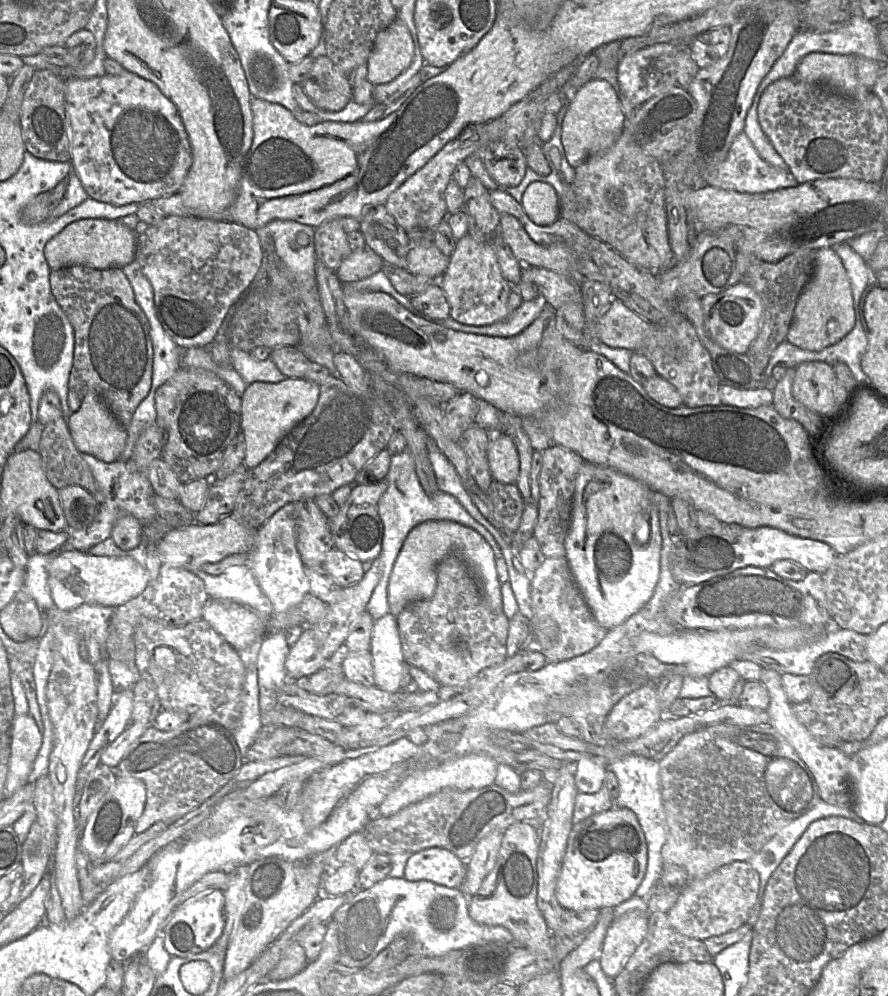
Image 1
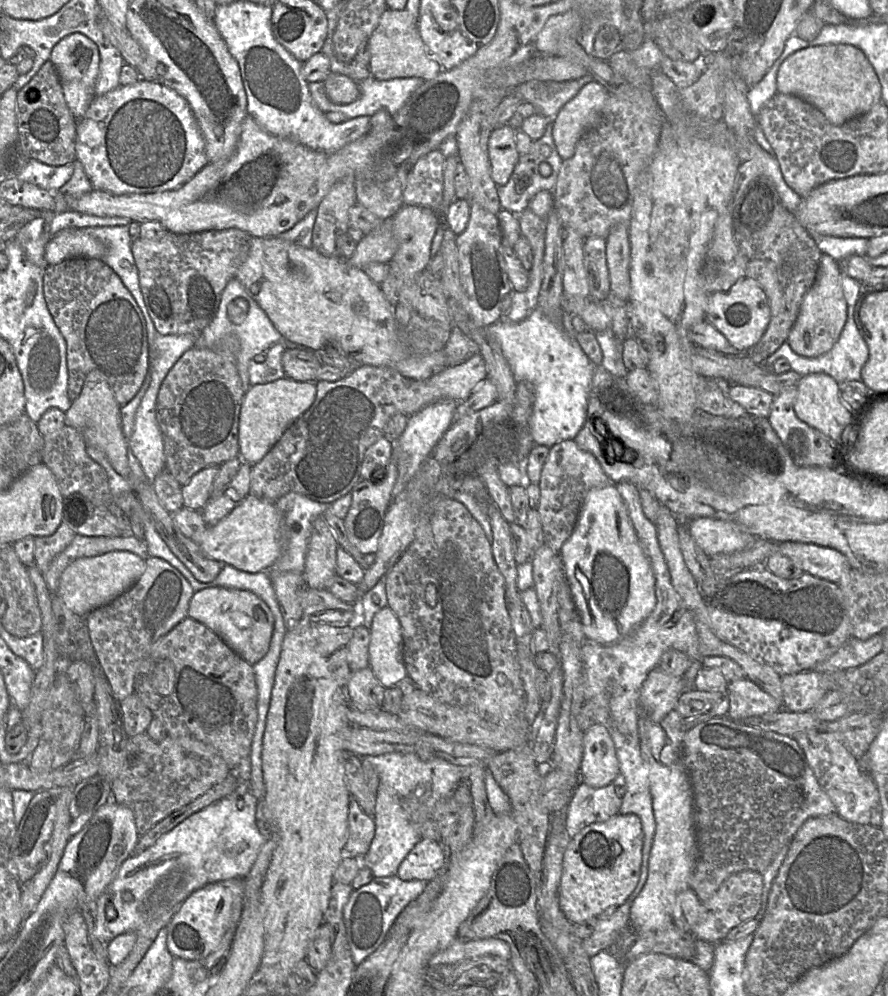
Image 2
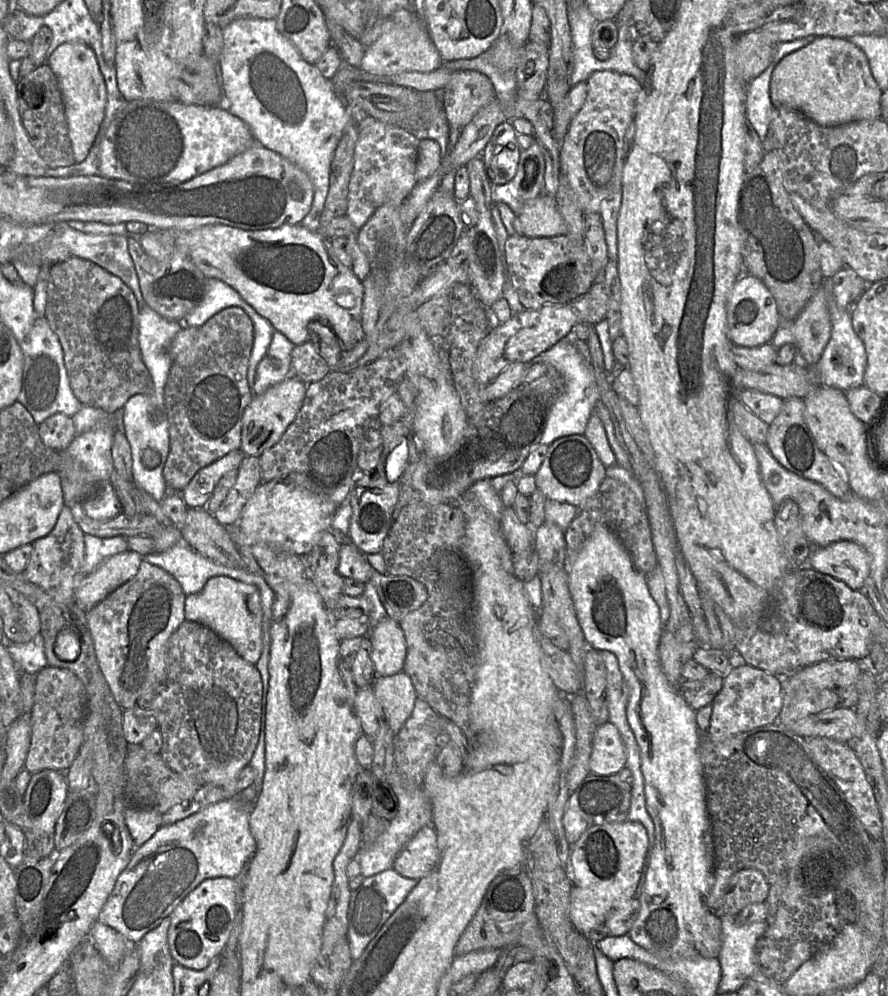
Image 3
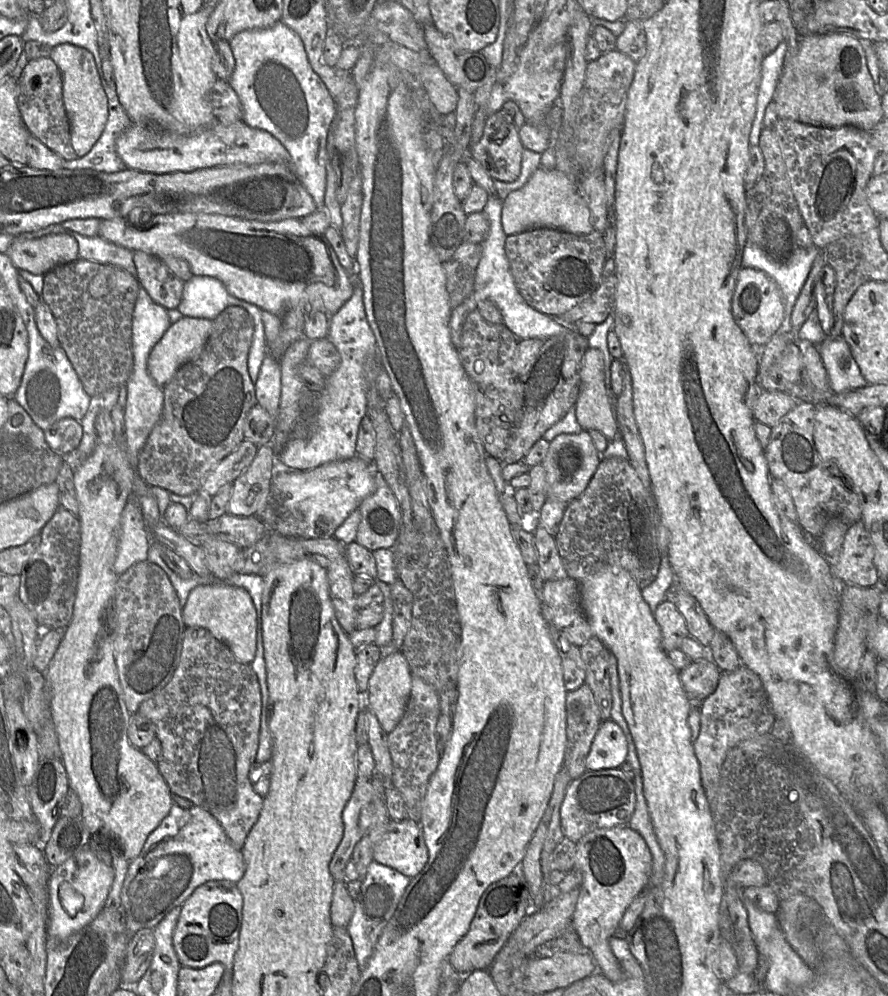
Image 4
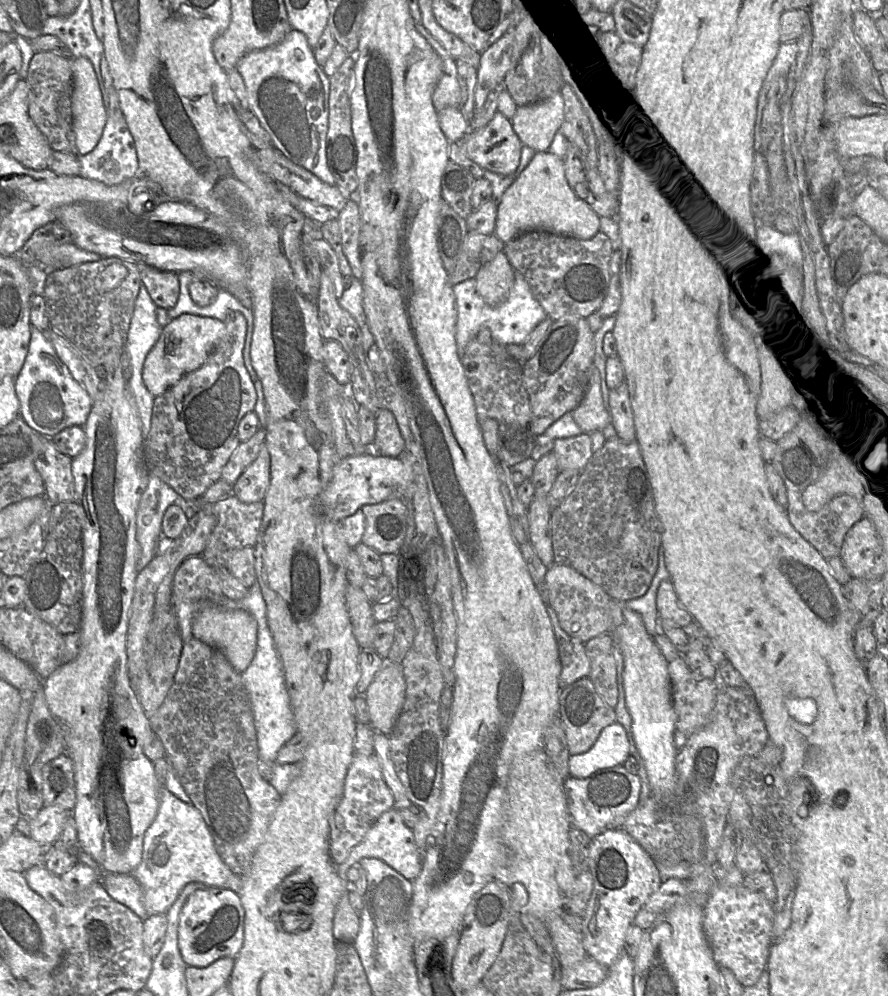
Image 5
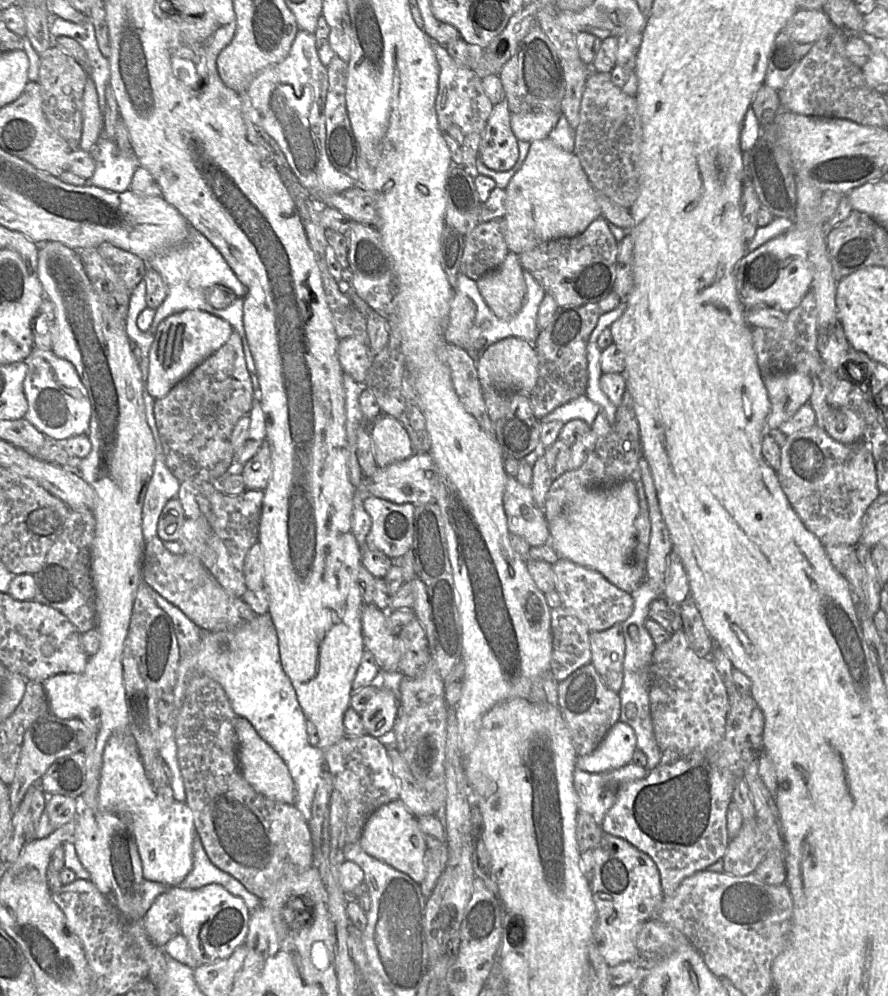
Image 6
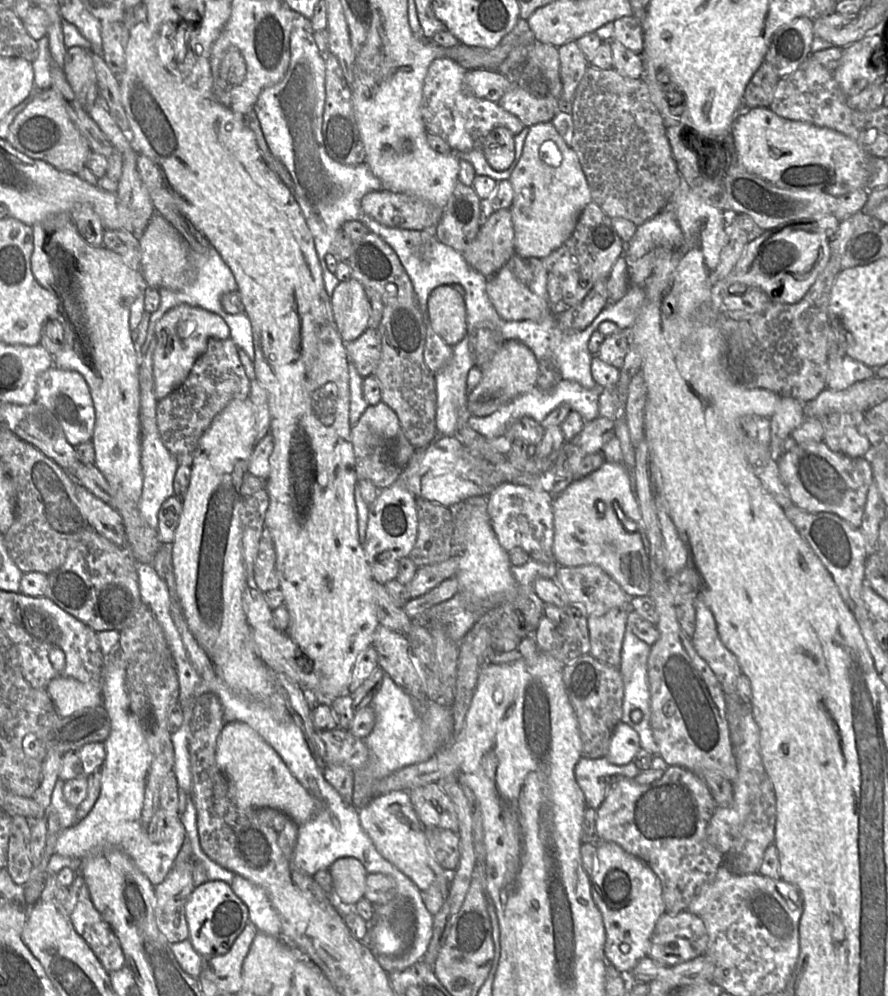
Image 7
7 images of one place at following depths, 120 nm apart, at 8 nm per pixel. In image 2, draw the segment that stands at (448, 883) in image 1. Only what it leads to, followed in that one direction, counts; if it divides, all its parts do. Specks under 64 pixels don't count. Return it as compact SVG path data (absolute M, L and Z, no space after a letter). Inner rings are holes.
M429 838L420 839L399 865L397 875L403 881L429 882L441 874L447 865L447 851Z

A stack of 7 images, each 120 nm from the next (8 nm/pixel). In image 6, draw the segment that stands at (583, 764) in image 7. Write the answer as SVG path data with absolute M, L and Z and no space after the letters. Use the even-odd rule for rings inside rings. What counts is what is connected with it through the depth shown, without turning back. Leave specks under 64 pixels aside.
M631 763L600 773L589 773L576 768L573 784L580 812L590 814L596 824L601 826L621 788L630 782L645 778L648 773L647 768Z

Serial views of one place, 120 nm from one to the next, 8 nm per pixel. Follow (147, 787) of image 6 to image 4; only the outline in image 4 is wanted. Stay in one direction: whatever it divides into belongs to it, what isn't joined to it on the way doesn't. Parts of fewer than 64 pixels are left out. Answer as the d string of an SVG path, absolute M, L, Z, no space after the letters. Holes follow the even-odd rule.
M174 803L168 813L168 815L160 822L160 824L148 835L146 842L142 848L140 854L130 861L128 872L126 874L122 890L121 890L121 907L123 920L126 927L133 935L141 929L151 928L154 929L159 922L175 907L182 906L183 903L190 897L194 890L202 884L211 880L227 880L233 883L237 883L245 872L245 862L243 858L242 850L237 850L233 847L229 841L224 829L218 820L207 810L192 806L190 808L180 807L177 803Z

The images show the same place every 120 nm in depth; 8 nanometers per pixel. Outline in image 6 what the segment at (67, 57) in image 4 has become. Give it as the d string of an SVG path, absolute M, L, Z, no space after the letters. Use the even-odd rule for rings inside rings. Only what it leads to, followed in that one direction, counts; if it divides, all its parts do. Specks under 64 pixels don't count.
M88 76L83 95L83 125L79 149L89 152L103 135L104 120L99 108L96 85Z

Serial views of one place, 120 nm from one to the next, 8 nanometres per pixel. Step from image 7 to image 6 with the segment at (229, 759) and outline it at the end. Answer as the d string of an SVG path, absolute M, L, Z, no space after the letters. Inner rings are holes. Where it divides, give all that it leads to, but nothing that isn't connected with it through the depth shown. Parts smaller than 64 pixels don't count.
M236 717L234 726L237 736L238 764L246 781L257 792L270 799L286 804L294 804L296 800L295 785L281 757L259 736L251 723L244 717Z

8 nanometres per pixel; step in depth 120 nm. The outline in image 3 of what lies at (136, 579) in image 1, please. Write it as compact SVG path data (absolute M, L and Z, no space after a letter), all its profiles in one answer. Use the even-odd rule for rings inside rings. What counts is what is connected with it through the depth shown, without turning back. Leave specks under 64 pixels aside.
M131 550L107 558L93 572L80 578L74 593L75 604L87 612L133 578L142 561L143 556Z

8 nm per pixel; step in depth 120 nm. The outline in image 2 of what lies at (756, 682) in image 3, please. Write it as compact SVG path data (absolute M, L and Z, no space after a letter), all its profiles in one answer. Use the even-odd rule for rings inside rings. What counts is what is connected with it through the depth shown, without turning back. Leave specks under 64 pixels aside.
M747 677L729 682L726 695L729 698L727 716L734 721L742 722L783 708L780 702Z

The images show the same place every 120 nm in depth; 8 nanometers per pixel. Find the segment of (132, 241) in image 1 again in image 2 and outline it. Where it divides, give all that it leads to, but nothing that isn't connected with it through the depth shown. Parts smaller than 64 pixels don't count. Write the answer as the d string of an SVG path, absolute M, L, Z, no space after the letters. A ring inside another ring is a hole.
M65 228L57 232L45 248L45 261L50 265L72 258L102 260L107 247L82 229Z

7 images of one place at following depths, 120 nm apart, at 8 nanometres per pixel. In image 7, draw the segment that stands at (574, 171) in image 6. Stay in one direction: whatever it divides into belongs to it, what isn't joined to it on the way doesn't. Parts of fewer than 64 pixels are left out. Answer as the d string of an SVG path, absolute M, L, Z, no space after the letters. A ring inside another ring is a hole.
M551 122L538 123L528 128L521 158L509 181L514 192L510 212L515 232L515 254L523 259L543 259L559 248L574 231L585 206L593 201L575 151L566 144Z

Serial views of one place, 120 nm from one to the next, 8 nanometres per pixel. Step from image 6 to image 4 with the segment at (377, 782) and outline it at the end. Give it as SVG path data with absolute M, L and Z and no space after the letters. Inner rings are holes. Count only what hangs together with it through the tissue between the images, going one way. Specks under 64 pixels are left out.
M373 776L367 781L356 780L352 794L342 812L343 836L329 863L334 885L345 881L345 866L351 860L356 844L369 831L375 813Z

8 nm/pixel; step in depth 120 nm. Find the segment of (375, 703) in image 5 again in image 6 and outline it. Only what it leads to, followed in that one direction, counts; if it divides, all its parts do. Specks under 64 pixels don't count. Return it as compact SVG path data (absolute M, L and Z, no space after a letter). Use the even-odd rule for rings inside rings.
M379 687L360 714L365 733L380 738L393 731L398 708L397 696L391 690Z

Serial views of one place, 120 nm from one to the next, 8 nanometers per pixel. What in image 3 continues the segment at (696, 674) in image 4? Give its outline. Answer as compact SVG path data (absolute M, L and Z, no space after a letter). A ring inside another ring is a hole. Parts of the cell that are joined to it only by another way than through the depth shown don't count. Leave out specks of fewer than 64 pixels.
M709 672L700 680L682 680L679 691L686 703L695 711L711 704L723 686L723 678Z

